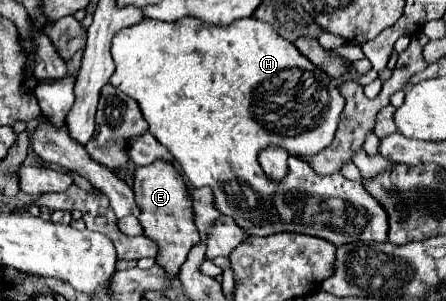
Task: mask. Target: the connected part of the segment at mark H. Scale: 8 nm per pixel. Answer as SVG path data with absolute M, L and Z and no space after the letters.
M250 16L250 18L242 18L236 20L230 26L214 26L214 24L206 24L198 18L180 18L176 22L160 22L160 20L150 20L144 18L140 24L130 26L120 30L114 40L112 40L112 58L116 64L116 72L112 74L110 82L120 88L122 92L126 92L130 98L138 100L144 118L150 124L150 132L156 136L156 140L160 144L164 144L168 148L168 152L174 156L174 160L180 164L180 168L184 170L188 182L192 184L192 188L202 188L202 186L210 186L214 192L214 204L216 208L226 214L232 216L242 228L246 226L250 236L268 236L268 234L276 234L276 232L300 232L300 234L312 234L318 238L326 238L328 242L342 246L348 242L356 242L356 240L372 240L372 234L376 234L378 242L386 242L386 234L390 230L390 224L386 222L386 210L382 210L382 204L360 184L358 181L352 181L345 178L341 173L332 174L330 176L320 176L308 166L306 160L302 160L295 155L288 158L288 176L282 182L272 182L266 178L266 174L262 174L260 166L258 166L258 152L270 148L270 146L280 146L284 150L288 150L290 154L318 154L320 150L324 150L326 146L330 146L330 142L334 140L334 134L338 130L338 122L340 122L340 90L336 86L330 84L330 76L324 74L322 70L318 70L304 54L300 54L300 50L288 42L286 38L282 38L270 24L260 22L258 18Z

